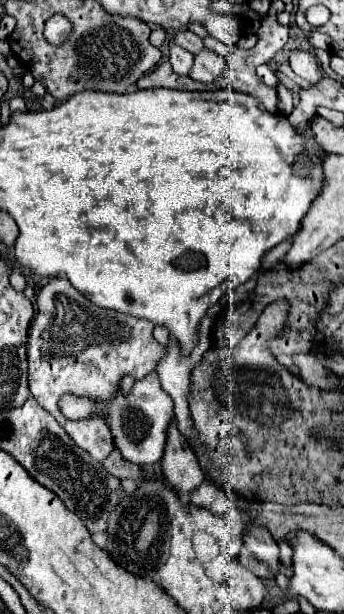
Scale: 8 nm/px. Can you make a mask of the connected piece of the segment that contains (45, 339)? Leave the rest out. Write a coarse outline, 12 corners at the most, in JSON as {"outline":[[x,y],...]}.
{"outline":[[66,278],[36,298],[30,394],[78,448],[114,450],[104,418],[66,422],[66,392],[112,398],[154,370],[154,324],[98,310]]}

